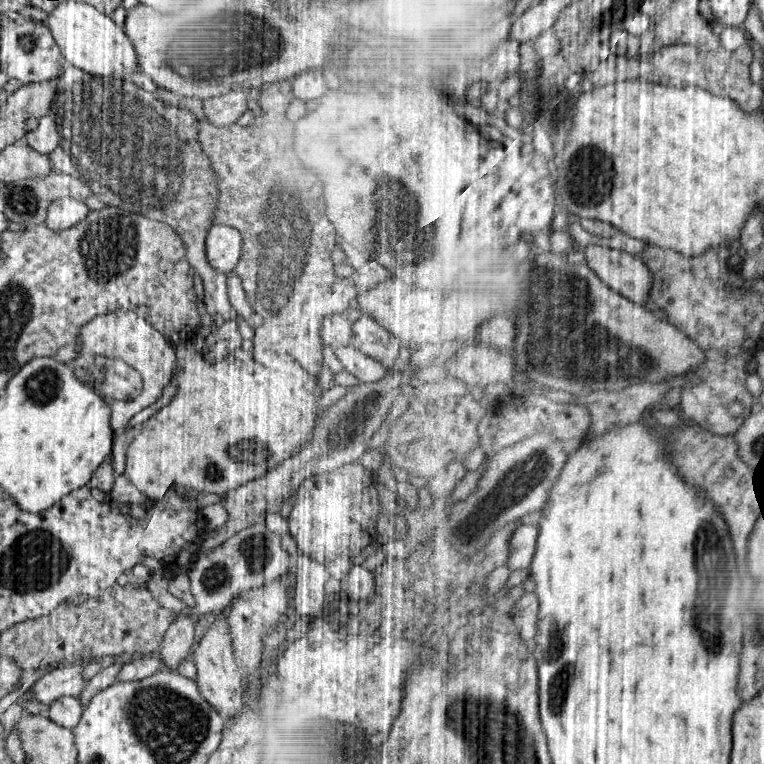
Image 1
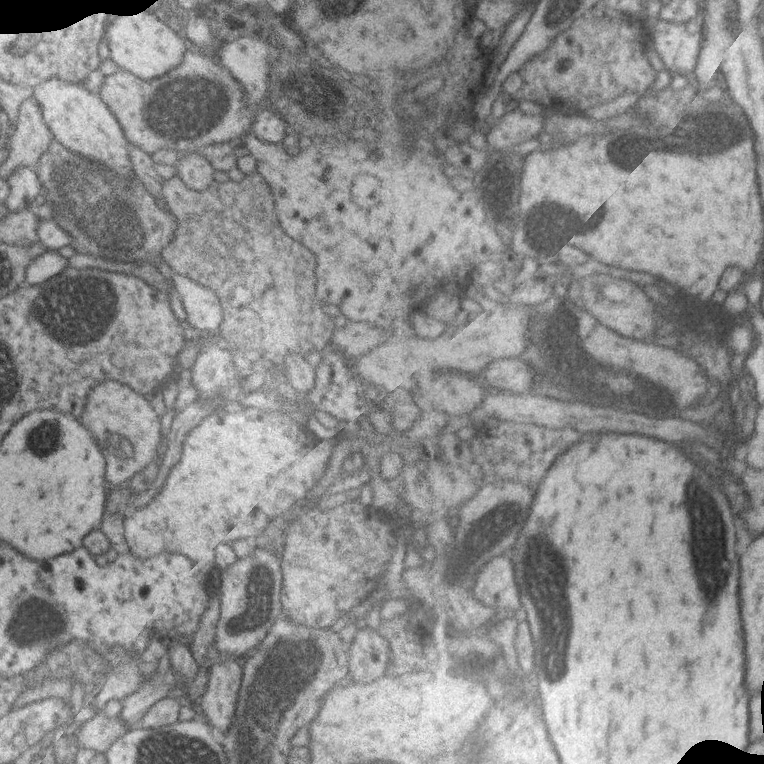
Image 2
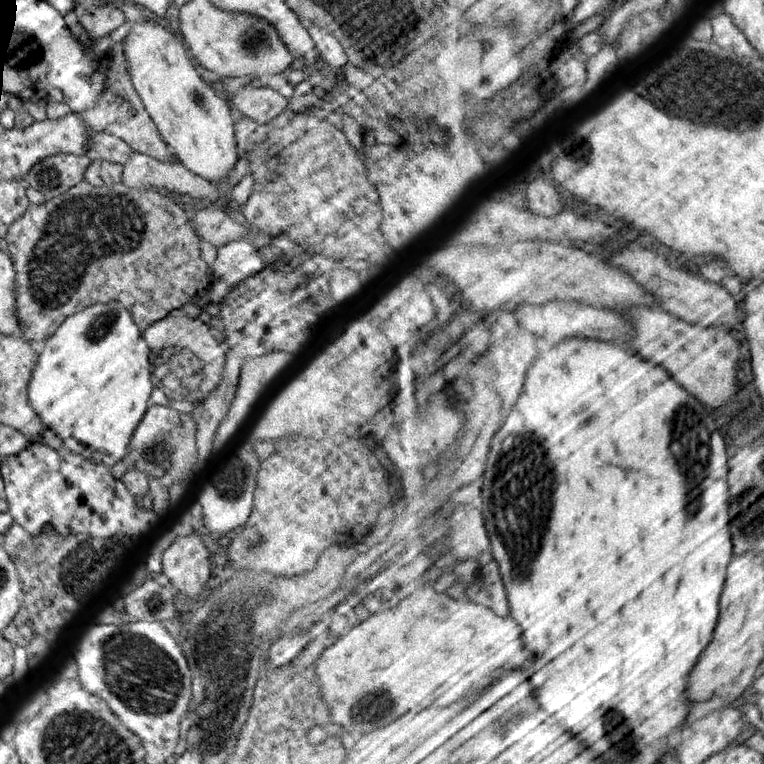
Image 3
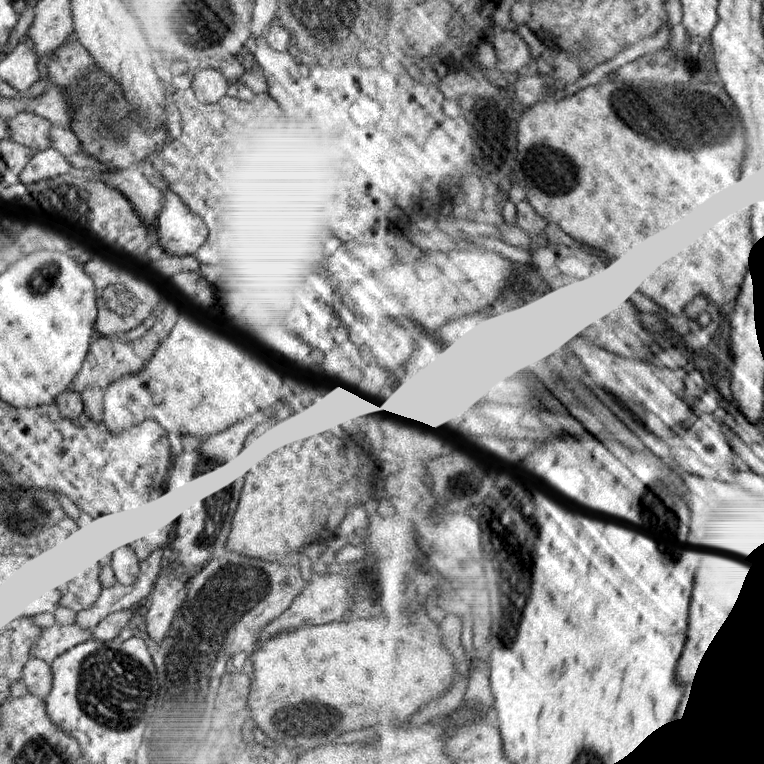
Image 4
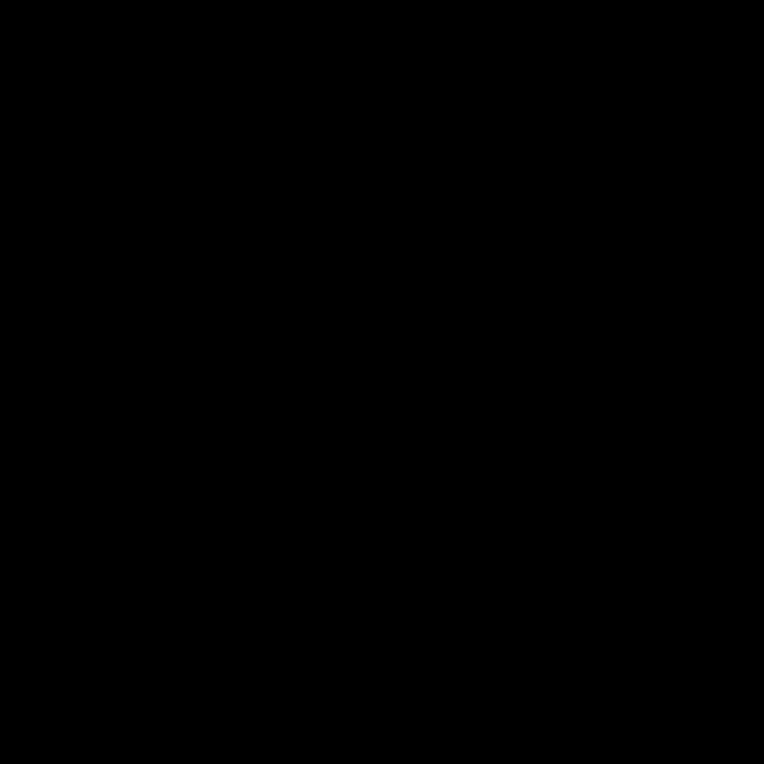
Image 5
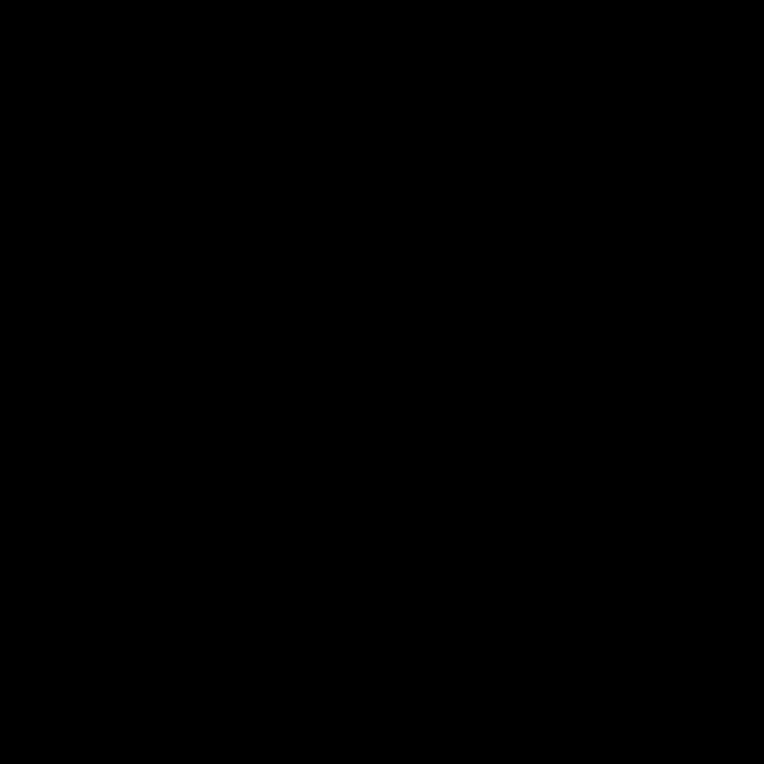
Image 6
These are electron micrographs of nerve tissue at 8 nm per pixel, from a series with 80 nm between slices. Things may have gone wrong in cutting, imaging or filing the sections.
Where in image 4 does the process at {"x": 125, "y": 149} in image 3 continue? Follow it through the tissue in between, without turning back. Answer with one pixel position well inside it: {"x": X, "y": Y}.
{"x": 25, "y": 129}

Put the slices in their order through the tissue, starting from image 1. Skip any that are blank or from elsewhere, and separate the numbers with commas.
1, 2, 4, 3

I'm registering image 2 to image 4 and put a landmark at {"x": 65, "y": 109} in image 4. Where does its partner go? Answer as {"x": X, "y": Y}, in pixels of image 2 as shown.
{"x": 62, "y": 211}

